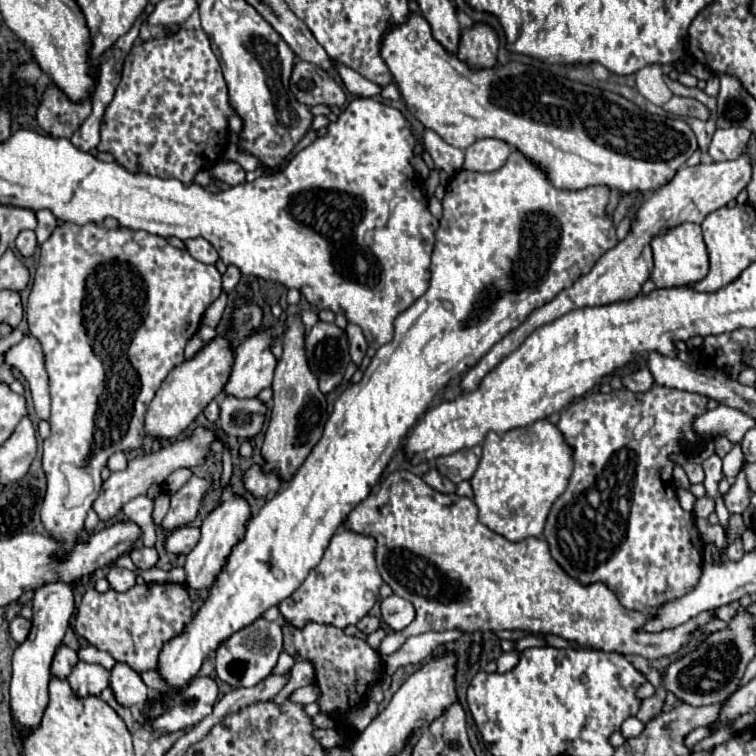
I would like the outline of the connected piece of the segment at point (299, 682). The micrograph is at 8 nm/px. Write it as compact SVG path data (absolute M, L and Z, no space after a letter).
M297 658L297 664L291 668L291 678L289 678L289 682L287 682L285 688L273 698L273 702L285 700L285 696L287 696L289 692L293 692L293 690L297 690L297 688L301 688L301 686L307 686L309 682L315 682L315 670L313 670L313 666L311 666L309 662L305 662L303 658Z

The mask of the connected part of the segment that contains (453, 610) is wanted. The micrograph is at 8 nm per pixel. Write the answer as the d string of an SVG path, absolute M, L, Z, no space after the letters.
M409 470L391 472L379 486L347 516L345 526L359 534L371 534L377 540L377 568L393 588L393 592L415 606L415 620L401 632L391 632L383 638L379 652L393 654L409 636L429 630L443 632L459 628L467 634L485 630L523 630L531 634L557 634L565 640L577 642L583 648L619 652L625 656L643 656L647 660L667 658L687 646L693 638L703 636L703 626L717 618L713 612L701 612L693 620L681 624L681 628L667 628L665 632L637 632L649 614L633 612L617 600L615 592L607 584L577 584L573 576L565 576L561 566L549 556L549 544L545 538L525 538L517 544L505 540L493 530L485 528L477 518L477 506L471 498L457 494L441 494L429 488L419 476Z

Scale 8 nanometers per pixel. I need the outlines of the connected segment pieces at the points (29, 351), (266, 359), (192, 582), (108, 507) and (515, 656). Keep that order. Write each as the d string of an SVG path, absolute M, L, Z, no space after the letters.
M27 334L17 346L13 346L7 352L5 362L17 368L27 378L37 416L41 420L49 420L49 386L47 386L47 372L45 372L45 356L39 340Z
M269 326L247 336L237 346L233 376L229 376L229 382L225 384L225 394L233 394L235 398L255 398L263 388L271 386L277 364L271 352L275 338L279 338L279 334Z
M225 488L221 494L221 502L217 504L217 508L213 508L209 512L209 516L203 520L201 524L201 540L199 544L185 556L185 588L193 588L193 590L205 590L211 588L215 578L219 576L219 572L223 570L229 552L237 546L237 540L241 540L241 536L245 536L245 524L251 518L251 506L249 500L245 498L245 494L237 494L231 488Z
M197 426L195 430L191 430L189 436L185 438L177 438L177 440L171 440L169 444L165 444L163 448L155 450L155 452L149 452L149 454L143 454L143 456L137 456L133 460L129 460L127 468L125 470L119 470L119 472L113 472L101 486L101 492L93 504L95 512L99 514L101 520L111 520L121 508L125 502L129 502L131 498L139 496L139 494L147 494L149 486L151 484L163 484L165 478L179 470L179 468L195 468L195 466L201 466L209 452L211 452L211 444L219 440L219 428L217 426Z
M515 650L513 652L505 652L505 654L501 654L496 660L496 672L501 674L509 672L509 670L513 670L517 666L517 662L519 662L519 652L515 652Z

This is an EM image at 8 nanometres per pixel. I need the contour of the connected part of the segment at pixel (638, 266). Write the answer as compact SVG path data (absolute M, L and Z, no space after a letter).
M747 152L743 156L739 156L737 160L679 168L677 176L673 176L673 180L669 184L661 186L649 200L643 202L637 216L633 218L629 234L621 242L617 242L617 246L613 246L609 252L605 252L605 256L601 256L601 260L597 260L597 264L591 268L589 274L581 276L571 288L559 292L551 302L533 310L531 316L519 328L511 330L501 342L497 342L481 358L481 362L475 364L463 376L459 390L461 392L473 392L473 388L477 388L477 384L481 384L481 376L485 376L485 372L489 372L489 368L493 368L493 364L499 364L505 356L509 356L509 352L513 352L513 348L517 348L517 344L521 344L521 340L525 340L525 336L529 336L531 332L541 328L541 324L549 324L549 322L557 320L557 316L563 316L565 312L571 312L573 308L613 304L617 300L629 300L629 298L637 296L641 292L643 282L649 278L651 268L653 268L653 256L651 256L653 236L665 234L669 228L675 228L681 222L701 224L709 212L719 210L719 208L727 206L731 200L735 200L737 194L743 188L747 188L749 180L751 180L751 162L749 162Z

